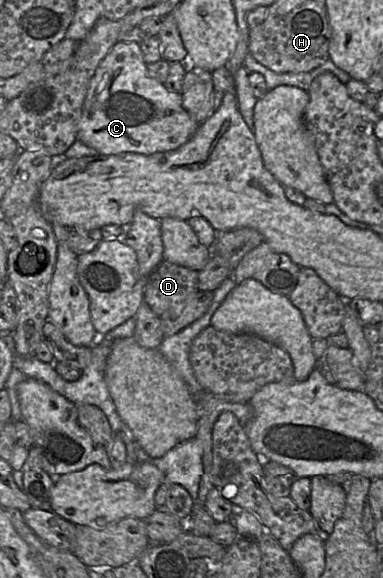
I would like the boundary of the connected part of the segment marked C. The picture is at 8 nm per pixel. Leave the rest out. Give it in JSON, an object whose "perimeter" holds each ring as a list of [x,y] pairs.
{"perimeter":[[[117,42],[108,52],[105,58],[100,62],[94,76],[90,80],[87,94],[84,100],[82,115],[78,124],[77,139],[88,147],[95,149],[99,155],[114,155],[123,152],[134,152],[144,155],[150,155],[157,152],[166,152],[177,149],[185,144],[196,132],[199,123],[196,122],[182,106],[182,95],[179,92],[169,91],[163,83],[149,77],[147,64],[144,61],[141,46],[137,42]]]}

